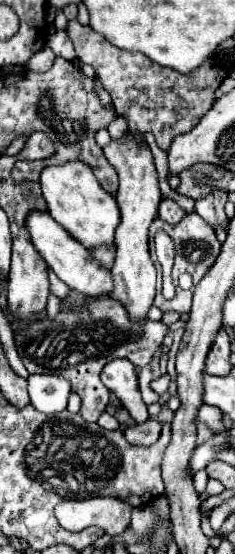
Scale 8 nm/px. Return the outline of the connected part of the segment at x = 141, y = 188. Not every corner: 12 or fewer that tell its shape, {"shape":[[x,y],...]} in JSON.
{"shape":[[104,146],[120,176],[114,300],[142,320],[156,294],[148,228],[162,200],[148,146]]}

